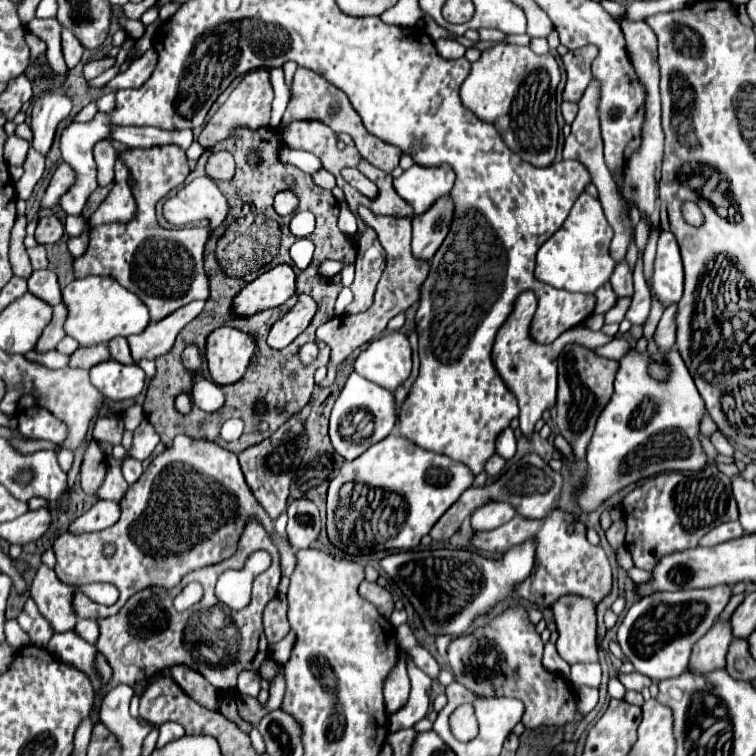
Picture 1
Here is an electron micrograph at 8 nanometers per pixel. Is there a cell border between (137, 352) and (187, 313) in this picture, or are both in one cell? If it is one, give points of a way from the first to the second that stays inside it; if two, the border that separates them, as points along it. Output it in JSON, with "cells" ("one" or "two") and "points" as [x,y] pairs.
{"cells":"one","points":[[162,329]]}

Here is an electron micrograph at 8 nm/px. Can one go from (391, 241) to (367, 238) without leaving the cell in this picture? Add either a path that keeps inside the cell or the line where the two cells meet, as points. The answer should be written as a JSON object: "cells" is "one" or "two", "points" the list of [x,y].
{"cells":"two","points":[[347,313],[355,315],[363,313],[369,308],[373,303],[381,274],[386,268],[384,248],[380,245],[375,230],[370,229],[366,225]]}

